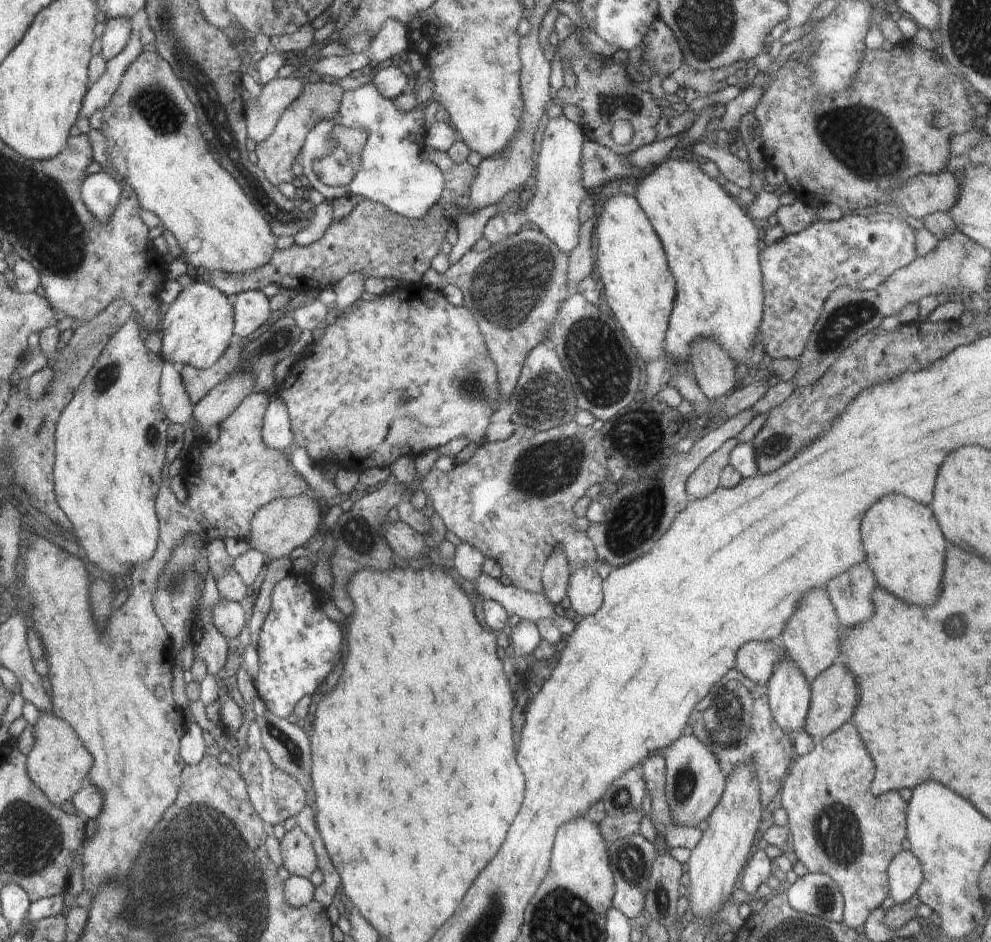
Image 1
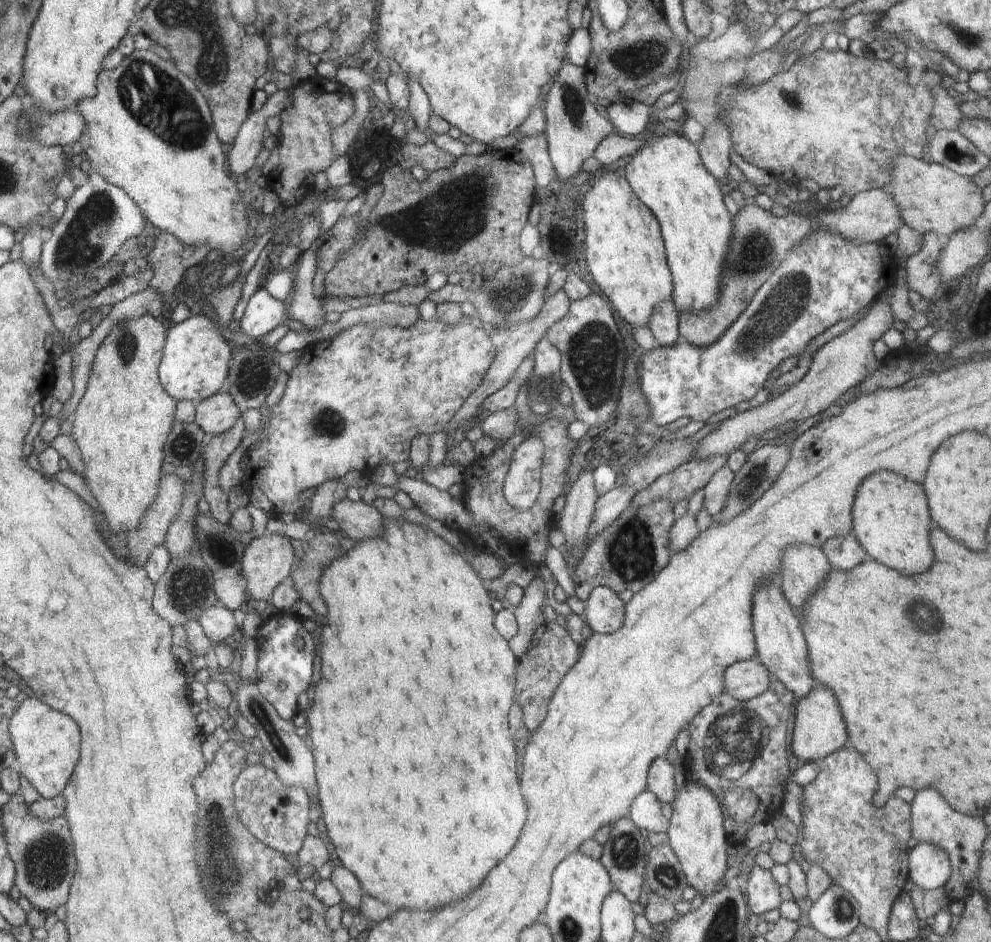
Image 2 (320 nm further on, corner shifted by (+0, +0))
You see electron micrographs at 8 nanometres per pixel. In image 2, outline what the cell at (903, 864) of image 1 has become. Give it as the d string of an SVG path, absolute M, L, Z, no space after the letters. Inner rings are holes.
M918 843L909 850L908 880L922 890L937 890L948 882L952 870L948 854L940 846Z

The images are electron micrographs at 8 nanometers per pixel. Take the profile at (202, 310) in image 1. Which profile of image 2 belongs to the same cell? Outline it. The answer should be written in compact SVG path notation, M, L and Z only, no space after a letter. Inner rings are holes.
M203 313L175 324L170 322L165 354L161 359L161 382L174 402L190 400L194 405L216 394L222 382L229 376L228 360L232 356L230 346L220 334L220 326L214 326Z

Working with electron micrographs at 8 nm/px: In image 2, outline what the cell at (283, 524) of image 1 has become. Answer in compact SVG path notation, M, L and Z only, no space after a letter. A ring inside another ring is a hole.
M268 531L260 536L254 538L245 550L241 559L242 576L246 578L246 593L250 604L252 601L264 600L264 602L271 602L273 592L276 586L282 583L286 576L290 575L292 570L292 562L294 562L294 552L290 542L286 540L288 536L277 534L269 534Z

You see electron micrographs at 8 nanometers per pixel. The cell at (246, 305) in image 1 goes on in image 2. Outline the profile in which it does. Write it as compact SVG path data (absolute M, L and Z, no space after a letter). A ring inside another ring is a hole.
M263 288L258 289L248 300L246 310L240 319L240 329L252 338L264 338L278 329L286 320L286 308Z

